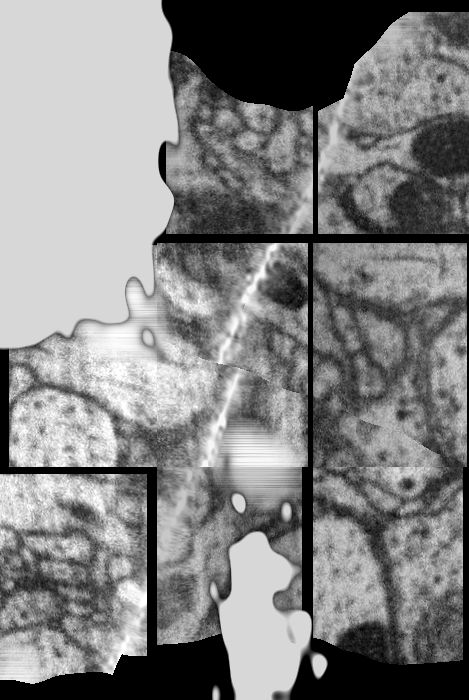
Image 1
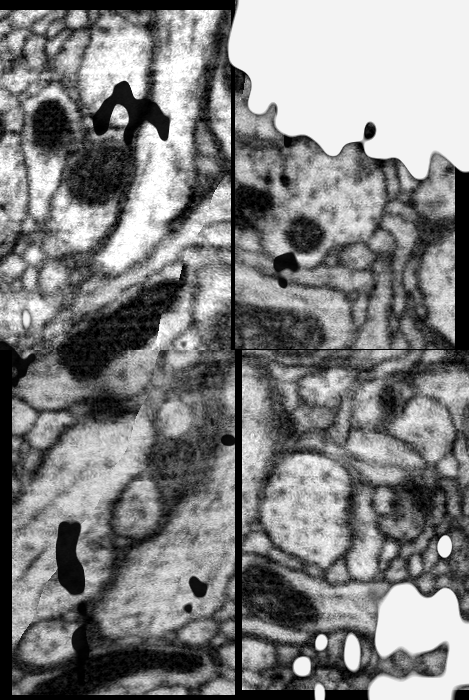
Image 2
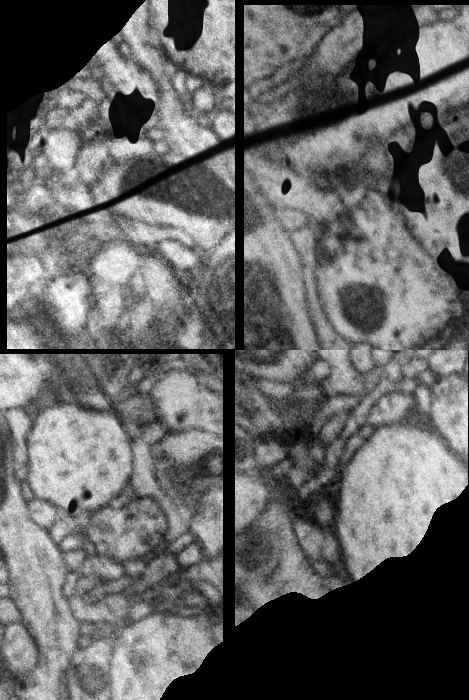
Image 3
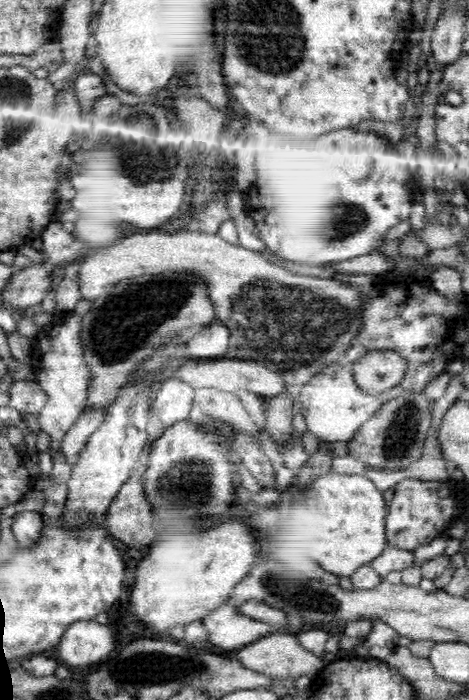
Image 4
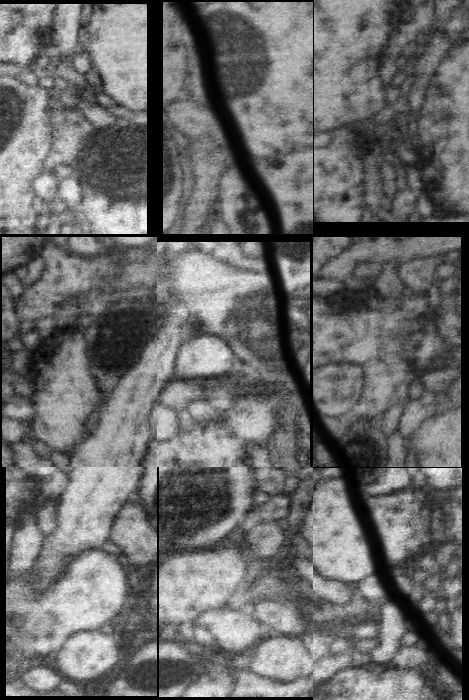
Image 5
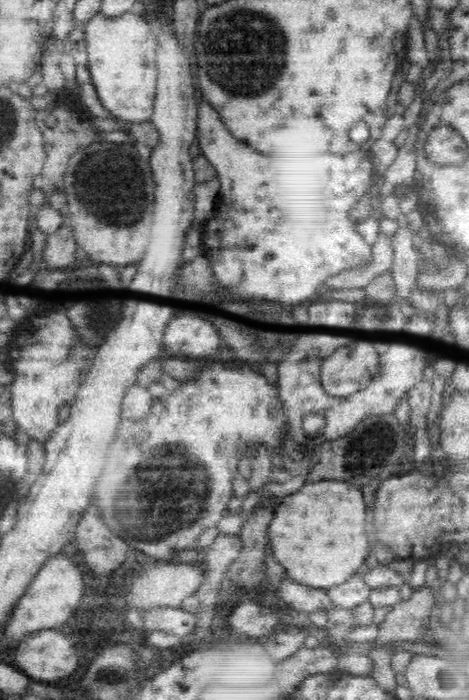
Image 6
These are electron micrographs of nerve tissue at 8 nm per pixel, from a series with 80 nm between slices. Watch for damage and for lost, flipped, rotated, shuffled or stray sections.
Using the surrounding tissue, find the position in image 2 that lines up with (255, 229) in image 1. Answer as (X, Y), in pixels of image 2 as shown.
(97, 337)

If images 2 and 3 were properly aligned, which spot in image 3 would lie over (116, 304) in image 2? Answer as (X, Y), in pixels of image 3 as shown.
(217, 172)

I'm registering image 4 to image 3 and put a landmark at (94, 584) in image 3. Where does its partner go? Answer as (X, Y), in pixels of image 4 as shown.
(441, 569)

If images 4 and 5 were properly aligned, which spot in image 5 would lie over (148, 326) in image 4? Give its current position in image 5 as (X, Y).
(139, 345)

